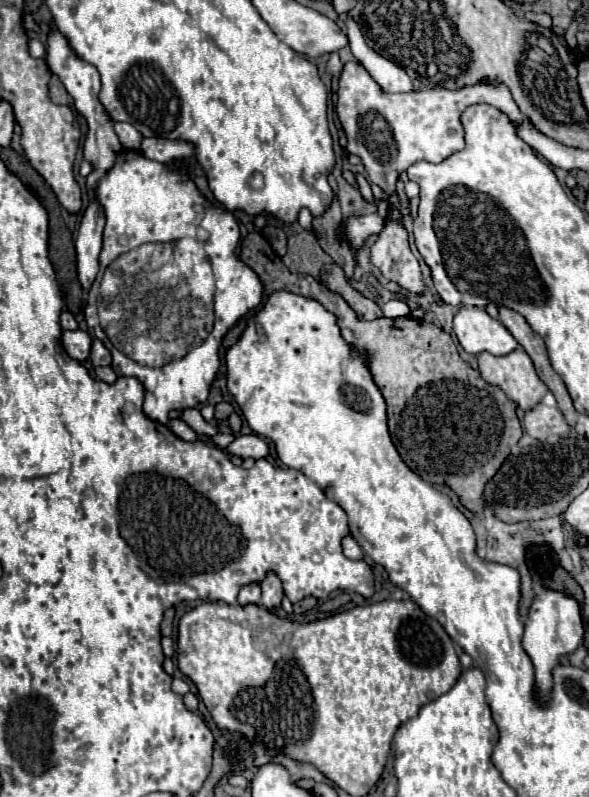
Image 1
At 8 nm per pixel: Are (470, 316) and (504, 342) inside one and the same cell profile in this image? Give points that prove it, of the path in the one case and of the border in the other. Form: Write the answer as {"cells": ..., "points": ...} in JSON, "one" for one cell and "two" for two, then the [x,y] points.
{"cells":"one","points":[[486,334]]}

